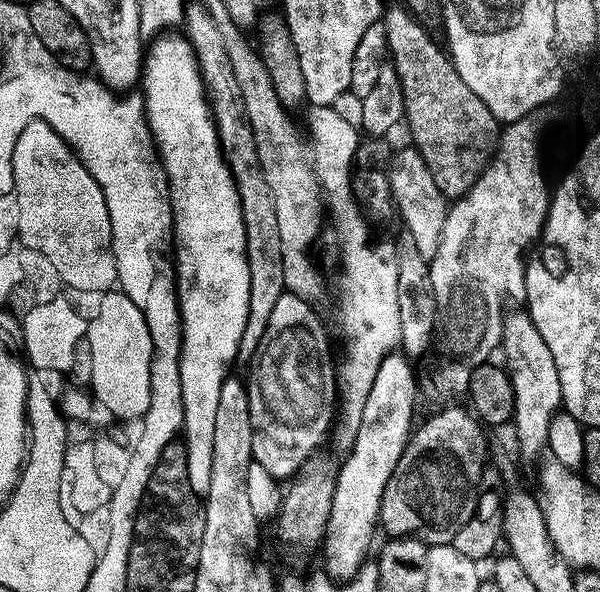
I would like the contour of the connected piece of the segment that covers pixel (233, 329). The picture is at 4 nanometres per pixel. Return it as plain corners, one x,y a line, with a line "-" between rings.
164,32
155,39
156,42
151,47
150,45
146,50
146,57
144,60
144,67
142,69
142,93
144,96
144,111
148,113
148,127
152,133
152,139
156,142
156,150
160,154
160,162
164,166
164,171
168,177
168,191
170,192
170,200
172,201
172,236
174,239
174,269
176,271
176,301
180,303
180,387
182,388
182,408
184,409
184,429
182,431
182,442
184,438
184,470
188,473
186,477
186,484
192,490
192,493
196,496
206,496
210,492
210,467
214,464
214,419
215,411
218,409
218,395
222,393
222,384
230,376
228,370
232,366
232,361
235,360
236,356
241,353
242,343
244,341
244,333
246,332
247,313
250,311
250,264
248,263
248,257
246,256
246,224
242,220
242,204
238,200
238,188
234,184
232,179
232,173
230,168
224,162
224,154
220,150
220,141
218,140
218,132
216,131
216,125
212,119
212,109
208,106
208,97
204,94
204,85
202,84
202,76
200,75
200,69
196,63
196,57
192,51
192,46
188,43
187,38
184,37
183,33
180,32

